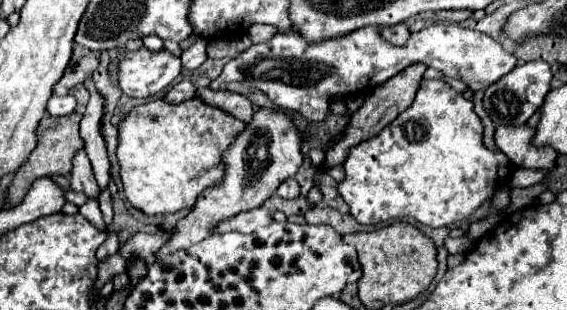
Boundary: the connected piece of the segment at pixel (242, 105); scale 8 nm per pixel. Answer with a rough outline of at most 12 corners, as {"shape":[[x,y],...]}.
{"shape":[[197,89],[197,99],[249,123],[253,105],[231,91]]}

